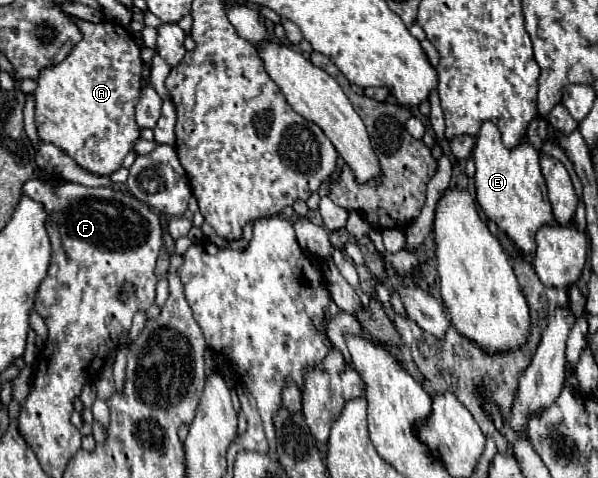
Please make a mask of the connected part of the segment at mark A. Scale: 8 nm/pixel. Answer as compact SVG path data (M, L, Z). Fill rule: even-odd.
M81 19L73 21L83 31L83 39L75 45L71 55L55 67L43 69L39 73L37 91L35 91L35 127L41 141L51 141L55 147L63 149L81 169L89 173L109 177L121 169L121 161L131 151L131 145L139 139L139 127L135 123L135 105L141 91L141 59L139 47L133 41L133 35L125 31L119 23L87 23Z

